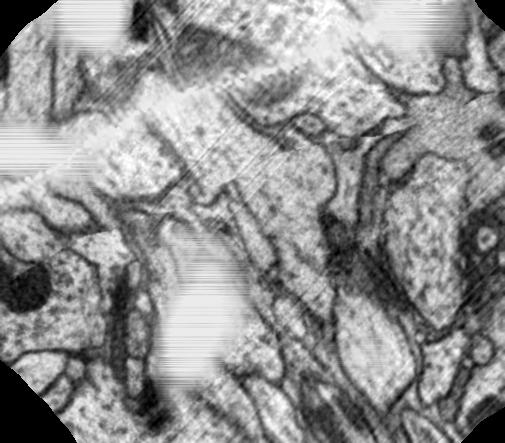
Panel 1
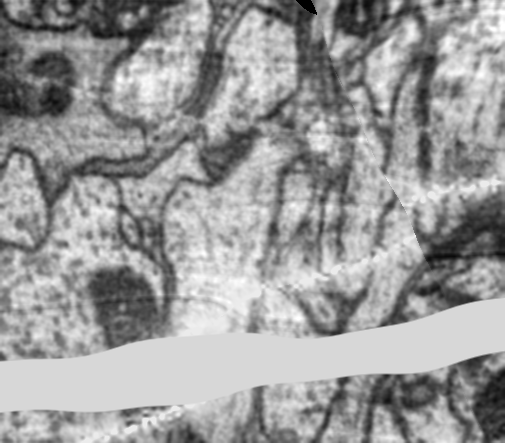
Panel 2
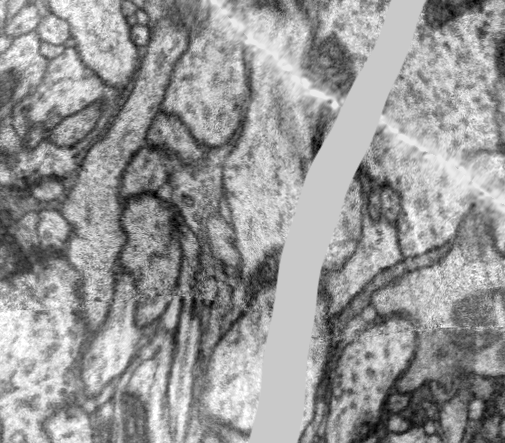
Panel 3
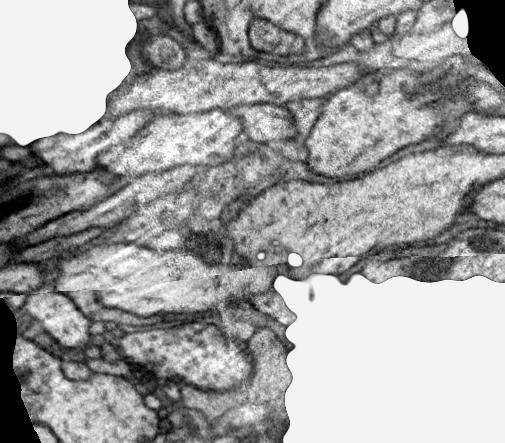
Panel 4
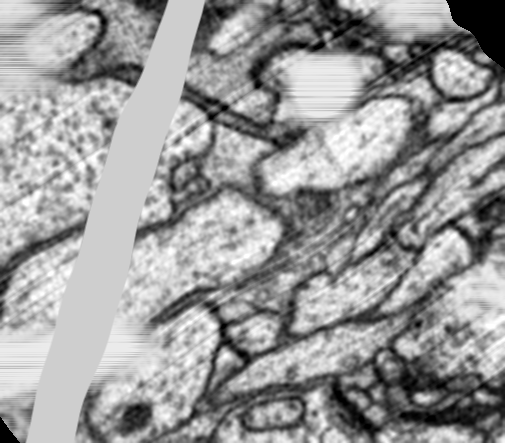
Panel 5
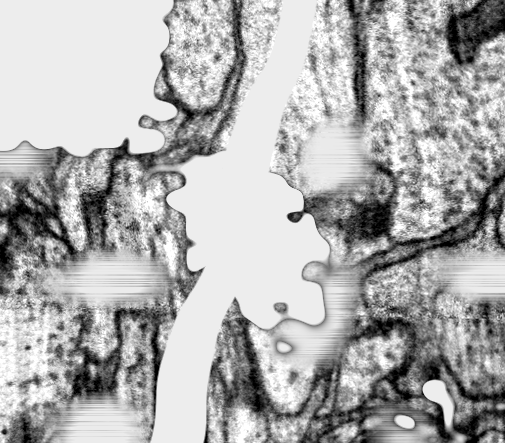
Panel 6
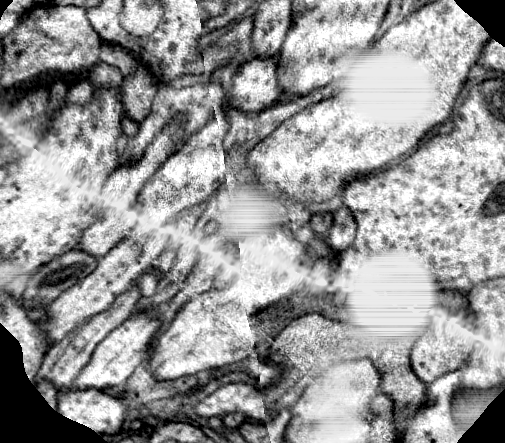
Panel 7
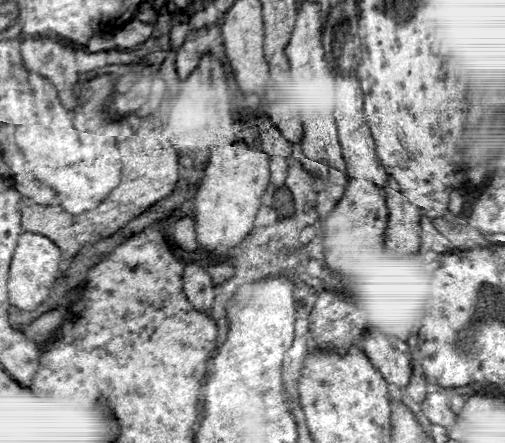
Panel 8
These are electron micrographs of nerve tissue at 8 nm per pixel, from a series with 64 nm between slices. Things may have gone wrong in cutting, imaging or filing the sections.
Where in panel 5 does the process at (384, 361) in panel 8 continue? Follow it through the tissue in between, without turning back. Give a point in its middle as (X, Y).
(228, 359)

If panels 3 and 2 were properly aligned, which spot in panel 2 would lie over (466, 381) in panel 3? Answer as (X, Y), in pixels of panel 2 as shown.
(64, 26)

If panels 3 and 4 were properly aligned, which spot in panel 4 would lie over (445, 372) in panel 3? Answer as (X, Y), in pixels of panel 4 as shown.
(214, 433)

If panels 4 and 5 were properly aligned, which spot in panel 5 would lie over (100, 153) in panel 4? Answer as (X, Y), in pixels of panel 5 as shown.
(422, 256)

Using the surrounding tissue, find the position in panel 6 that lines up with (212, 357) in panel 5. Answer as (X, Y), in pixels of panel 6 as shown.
(172, 88)

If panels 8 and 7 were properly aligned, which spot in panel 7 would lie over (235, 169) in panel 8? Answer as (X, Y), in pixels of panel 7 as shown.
(253, 279)

